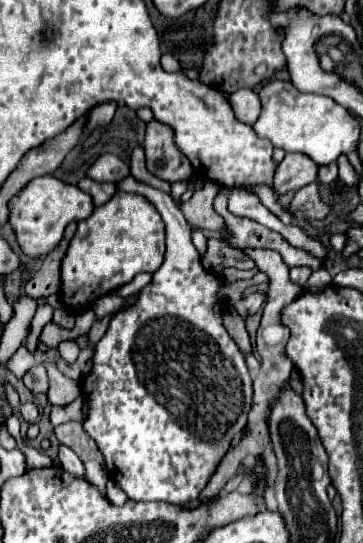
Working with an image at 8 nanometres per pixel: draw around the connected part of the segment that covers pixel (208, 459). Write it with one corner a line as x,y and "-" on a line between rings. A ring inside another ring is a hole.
126,176
120,184
116,184
116,188
124,190
124,192
142,194
156,206
156,210
160,212
160,216
166,224
166,256
164,256
162,266
152,274
152,282
140,290
136,304
132,304
132,308
124,308
124,312
118,312
116,316
112,316
106,334
96,344
94,358
92,358
92,370
90,370
90,374
86,374
86,378
80,380
80,390
82,390
82,394
88,402
88,416
84,418
82,426
96,440
96,444
98,444
98,448
100,448
104,460
106,460
110,480
120,484
120,488
128,494
130,500
162,500
162,502
172,502
172,504
186,504
186,502
198,500
202,488
206,486
206,482
210,480
218,462
222,460
222,456
230,448
232,438
246,426
246,416
248,416
248,410
252,406
252,380
248,376
244,354
240,352
240,348
236,348
234,340
228,336
226,328
222,326
224,304
216,298
216,292
222,286
222,282
220,282
218,276
214,276
214,274
210,274
202,268
200,252
194,248
194,244
190,240
190,230
192,228
186,224
184,214
180,212
176,200
168,192
156,190
156,188
136,180
134,176

